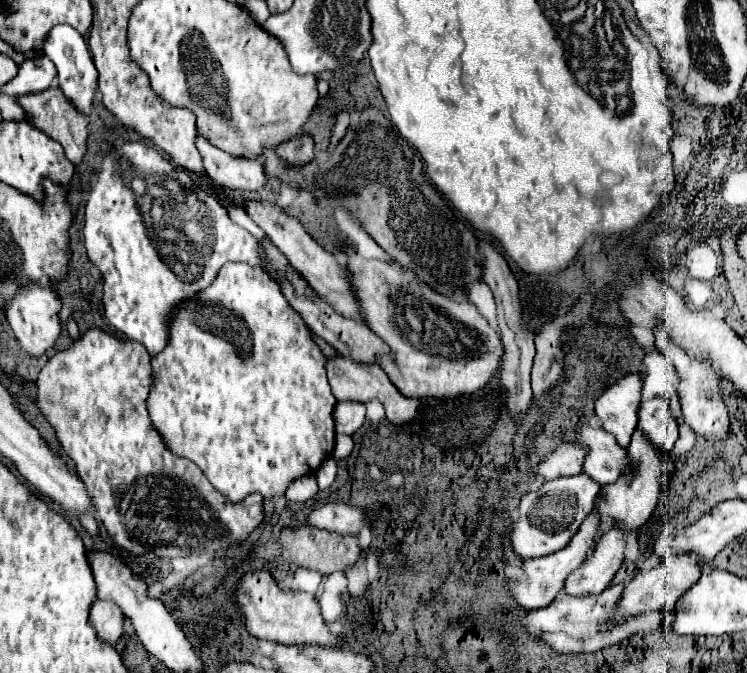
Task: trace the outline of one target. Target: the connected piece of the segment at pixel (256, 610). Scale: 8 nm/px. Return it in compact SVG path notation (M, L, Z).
M254 570L244 574L234 588L234 598L238 600L238 612L246 630L260 640L278 644L340 646L340 638L328 630L328 624L320 616L320 606L316 598L306 592L282 590L266 570Z

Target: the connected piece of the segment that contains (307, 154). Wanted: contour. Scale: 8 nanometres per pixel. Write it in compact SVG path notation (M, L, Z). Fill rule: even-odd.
M298 134L296 138L276 146L276 154L290 164L306 164L314 158L314 140L310 134Z

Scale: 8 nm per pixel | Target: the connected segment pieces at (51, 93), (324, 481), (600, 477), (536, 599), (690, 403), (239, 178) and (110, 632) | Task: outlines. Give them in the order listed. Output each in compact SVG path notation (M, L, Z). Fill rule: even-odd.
M50 86L48 90L38 92L38 94L20 96L18 102L26 110L26 114L32 118L36 128L44 130L50 138L54 138L56 142L62 144L62 148L66 152L66 158L72 164L80 164L82 162L82 156L86 152L86 138L88 138L88 132L86 132L88 116L80 114L80 110L76 110L76 106L72 106L72 102L68 102L68 98L64 96L64 92L58 86Z
M329 457L317 470L315 477L319 487L330 487L337 474L337 461Z
M580 426L566 434L560 432L558 438L562 438L564 442L582 444L586 448L582 472L588 474L600 486L616 482L616 478L628 464L626 450L620 448L616 438L612 438L612 434L604 432L602 428Z
M592 512L584 524L580 526L578 534L568 542L568 546L564 546L564 550L558 550L554 554L548 556L540 556L540 558L528 558L522 562L522 570L526 574L524 580L516 580L516 578L508 578L506 582L506 590L512 592L512 598L518 606L522 606L524 610L536 610L540 606L548 606L548 602L552 602L556 598L558 592L562 592L564 580L566 576L576 570L578 566L582 566L582 562L588 558L588 554L594 552L594 544L596 544L596 530L598 530L598 520L596 514Z
M662 322L656 324L654 330L654 346L656 350L672 364L672 368L676 370L678 376L678 396L680 396L680 404L682 404L682 412L684 412L684 422L698 434L710 440L720 440L726 436L728 432L728 412L726 406L722 402L720 396L720 388L718 388L718 374L714 372L714 368L710 366L708 360L698 360L696 356L690 356L682 346L674 344L672 338L666 334L666 330L662 328Z
M196 134L196 148L202 156L204 170L210 180L226 188L260 190L266 184L266 174L260 158L236 158L216 146L212 146L202 134Z
M98 600L90 610L90 622L96 628L100 640L116 644L122 636L124 614L112 600Z

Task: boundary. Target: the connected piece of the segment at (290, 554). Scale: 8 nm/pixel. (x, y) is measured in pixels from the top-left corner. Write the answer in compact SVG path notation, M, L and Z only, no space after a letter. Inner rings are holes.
M290 526L290 528L282 530L278 544L280 544L280 550L282 550L284 558L294 562L296 566L304 566L304 568L316 570L320 574L330 574L330 572L336 572L336 570L344 570L346 566L350 566L358 560L358 554L362 550L354 536L330 534L326 530L318 530L318 528L310 528L310 526L298 526L298 528Z

